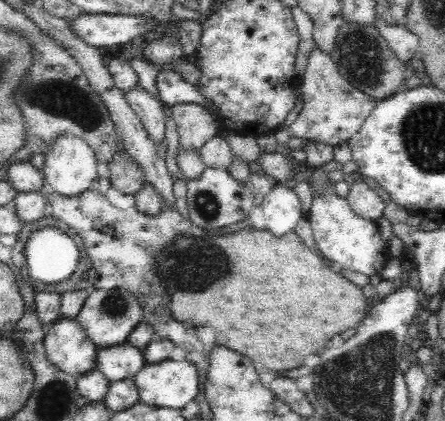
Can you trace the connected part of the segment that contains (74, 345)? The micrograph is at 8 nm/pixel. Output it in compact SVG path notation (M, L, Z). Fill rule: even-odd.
M61 316L44 335L45 354L56 369L75 377L95 368L98 350L76 318Z

